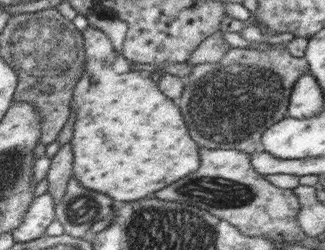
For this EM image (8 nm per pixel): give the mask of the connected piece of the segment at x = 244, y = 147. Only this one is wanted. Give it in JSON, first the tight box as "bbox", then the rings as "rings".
{"bbox":[181,44,309,155],"rings":[[[275,44],[266,50],[229,46],[229,52],[219,62],[193,65],[191,74],[184,79],[181,96],[181,114],[187,122],[193,142],[208,149],[237,149],[250,155],[263,152],[262,134],[276,122],[288,116],[290,97],[297,78],[309,74],[304,57],[297,58],[286,49],[286,44]]]}

